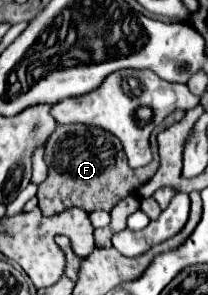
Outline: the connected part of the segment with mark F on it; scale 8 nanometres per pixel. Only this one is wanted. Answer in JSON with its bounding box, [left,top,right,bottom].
[36,125,162,215]

